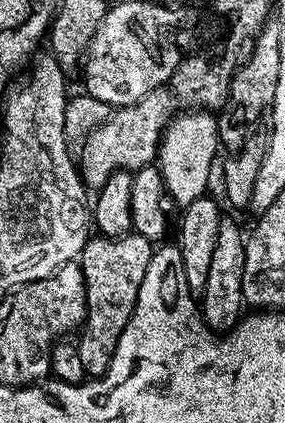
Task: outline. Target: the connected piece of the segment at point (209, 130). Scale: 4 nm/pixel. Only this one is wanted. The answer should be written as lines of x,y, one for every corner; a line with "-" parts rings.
190,110
171,120
162,133
156,163
162,170
166,195
172,198
175,205
185,206
207,195
206,187
210,184
210,171
214,168
214,155
217,152
220,152
218,121
209,111

